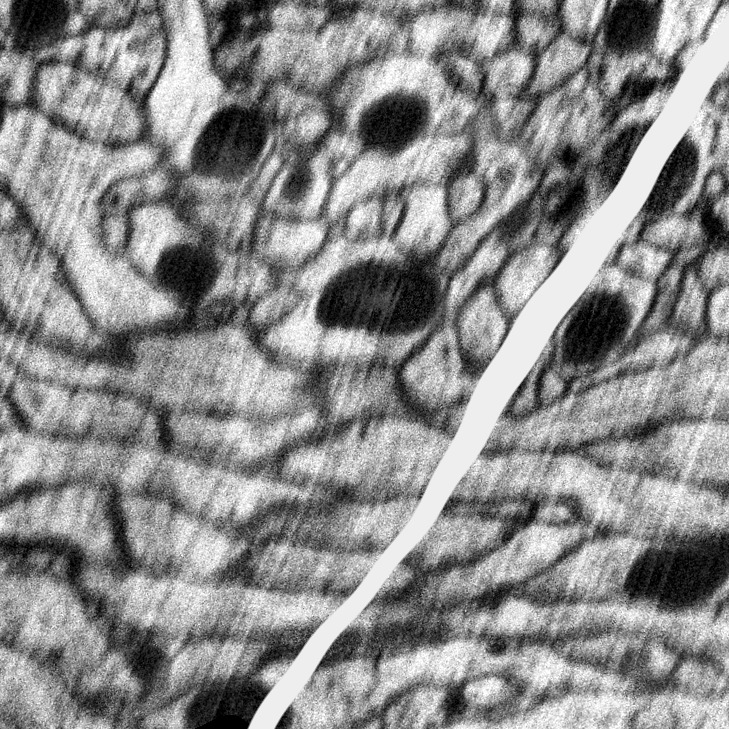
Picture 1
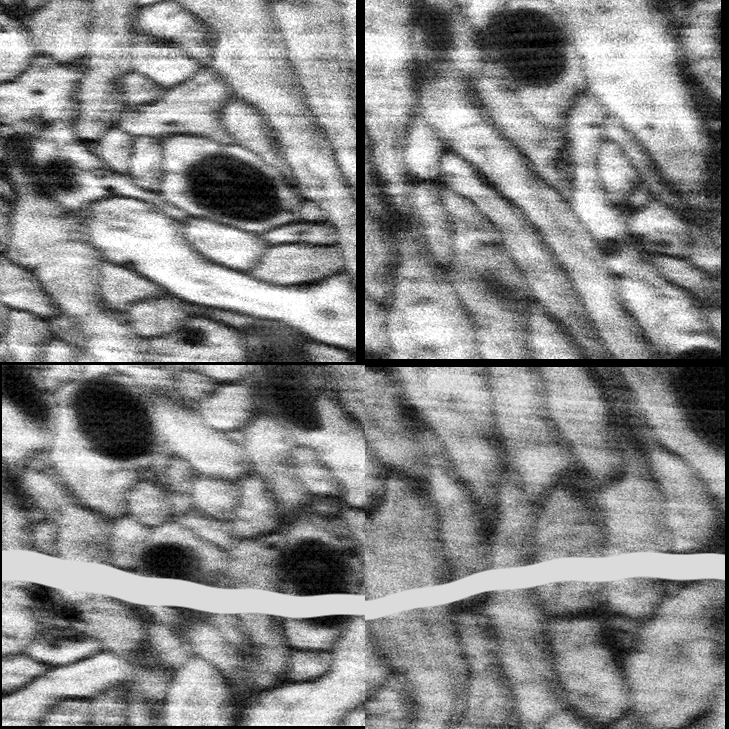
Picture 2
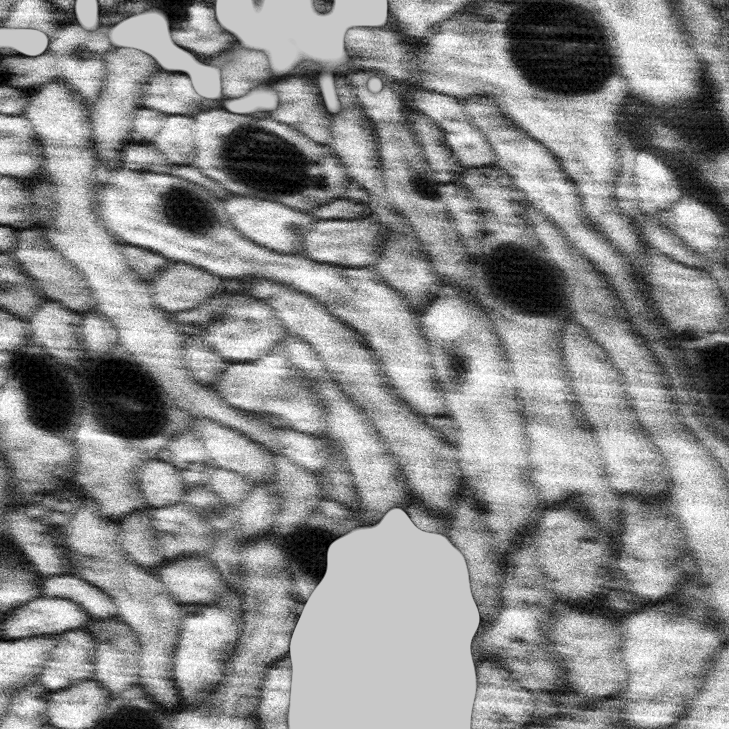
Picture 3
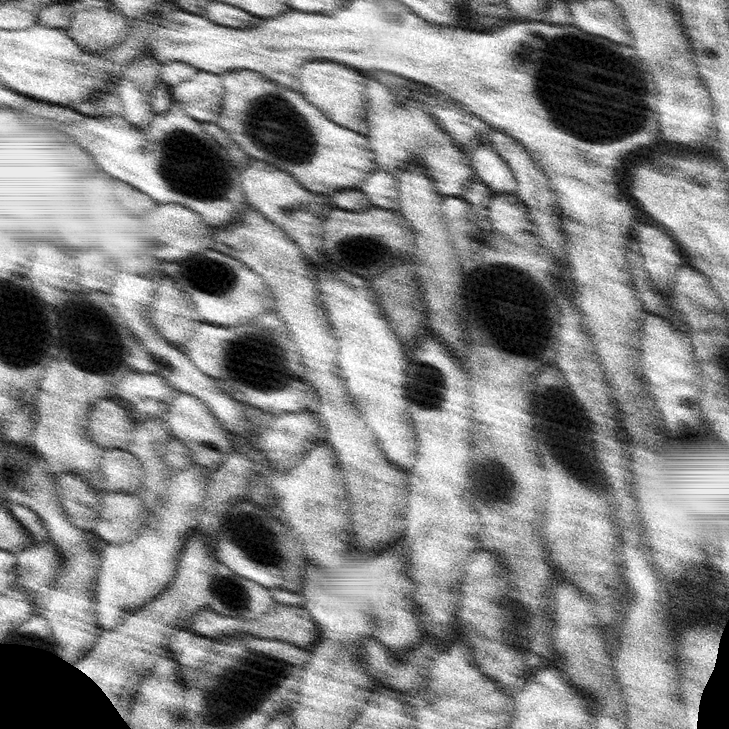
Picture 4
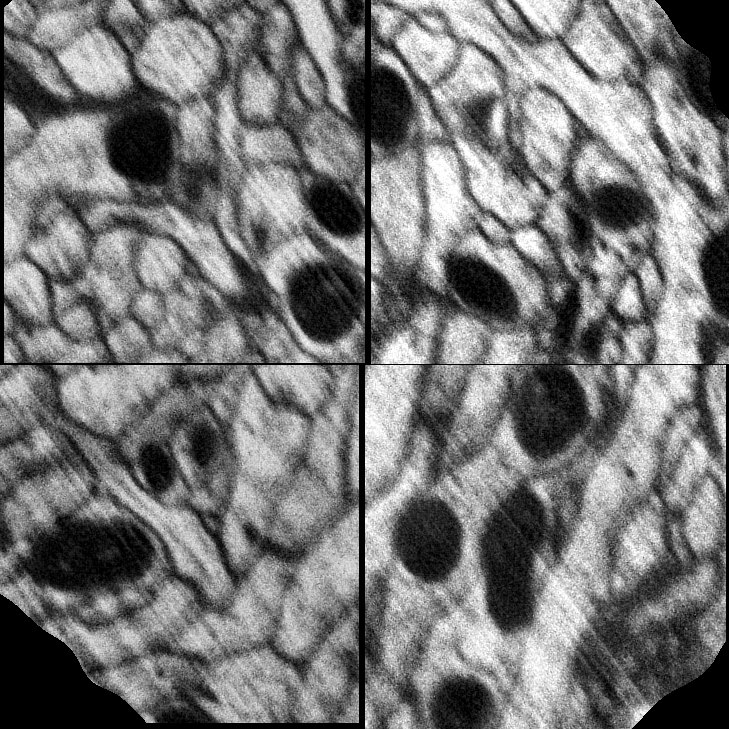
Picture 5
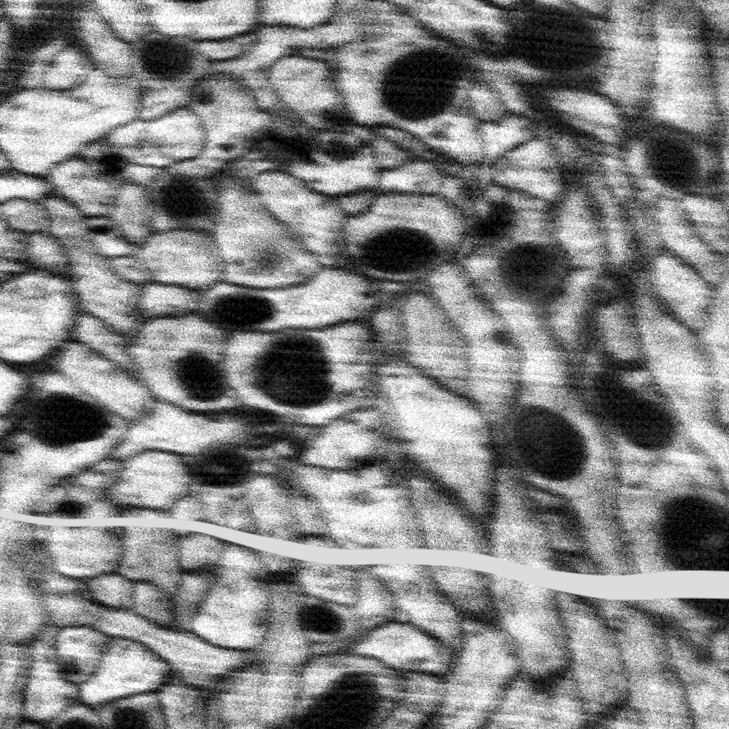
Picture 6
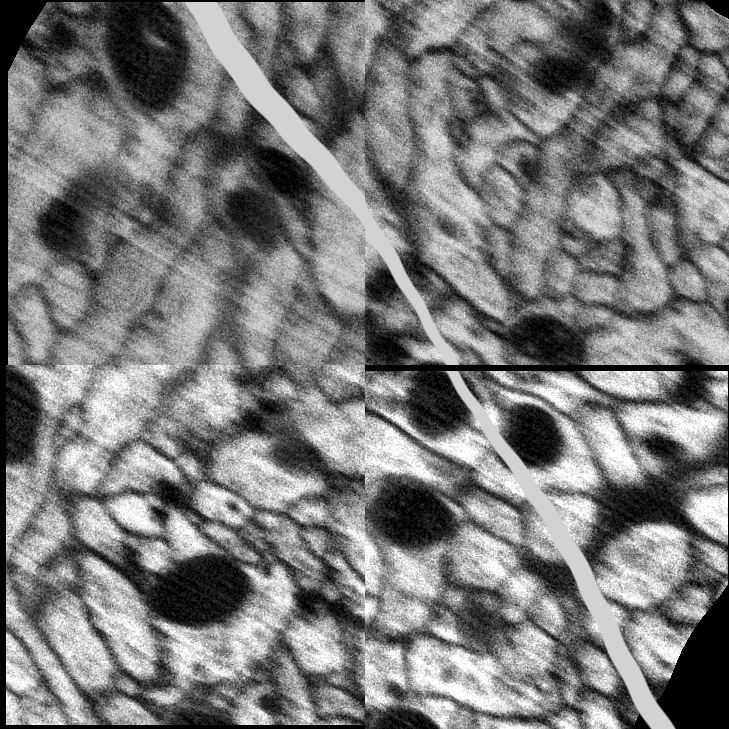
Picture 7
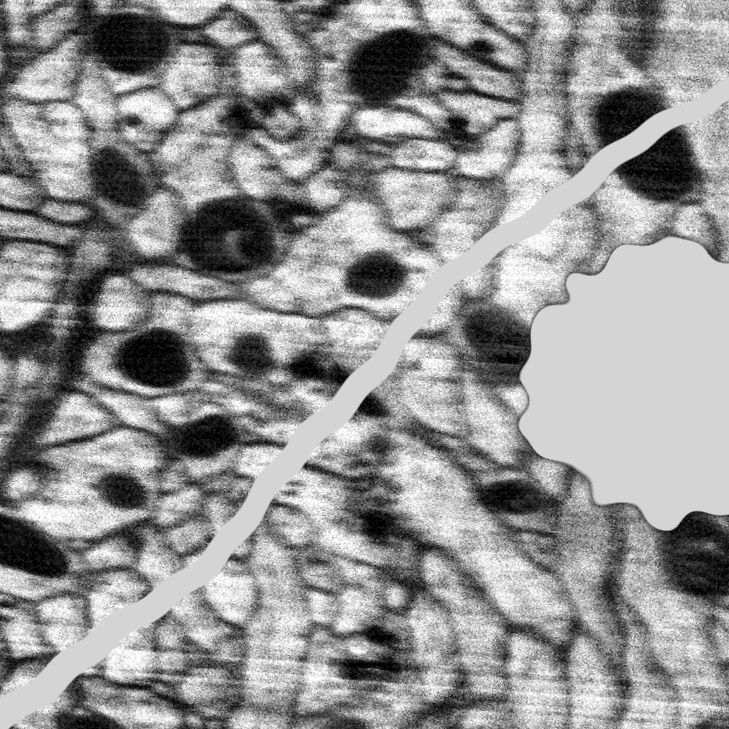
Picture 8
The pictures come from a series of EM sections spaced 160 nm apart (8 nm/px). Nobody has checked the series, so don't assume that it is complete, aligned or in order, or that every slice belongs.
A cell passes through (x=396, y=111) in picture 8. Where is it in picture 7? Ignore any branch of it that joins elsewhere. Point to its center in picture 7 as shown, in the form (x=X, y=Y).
(x=225, y=536)

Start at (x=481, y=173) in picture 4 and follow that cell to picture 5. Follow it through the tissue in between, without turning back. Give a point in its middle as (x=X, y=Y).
(x=629, y=306)

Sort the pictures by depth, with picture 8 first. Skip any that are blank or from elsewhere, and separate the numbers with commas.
8, 7, 6, 5, 4, 3, 2, 1

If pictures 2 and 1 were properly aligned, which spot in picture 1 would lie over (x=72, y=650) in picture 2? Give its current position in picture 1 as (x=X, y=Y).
(x=213, y=17)

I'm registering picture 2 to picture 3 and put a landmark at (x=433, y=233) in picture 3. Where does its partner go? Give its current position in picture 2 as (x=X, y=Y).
(x=404, y=242)

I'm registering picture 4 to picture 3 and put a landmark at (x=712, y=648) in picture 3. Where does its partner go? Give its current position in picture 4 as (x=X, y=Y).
(x=611, y=709)

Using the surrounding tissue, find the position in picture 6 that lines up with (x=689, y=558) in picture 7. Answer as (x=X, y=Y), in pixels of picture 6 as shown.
(x=5, y=330)

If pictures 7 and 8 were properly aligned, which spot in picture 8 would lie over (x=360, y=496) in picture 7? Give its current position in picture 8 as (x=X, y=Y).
(x=285, y=222)

